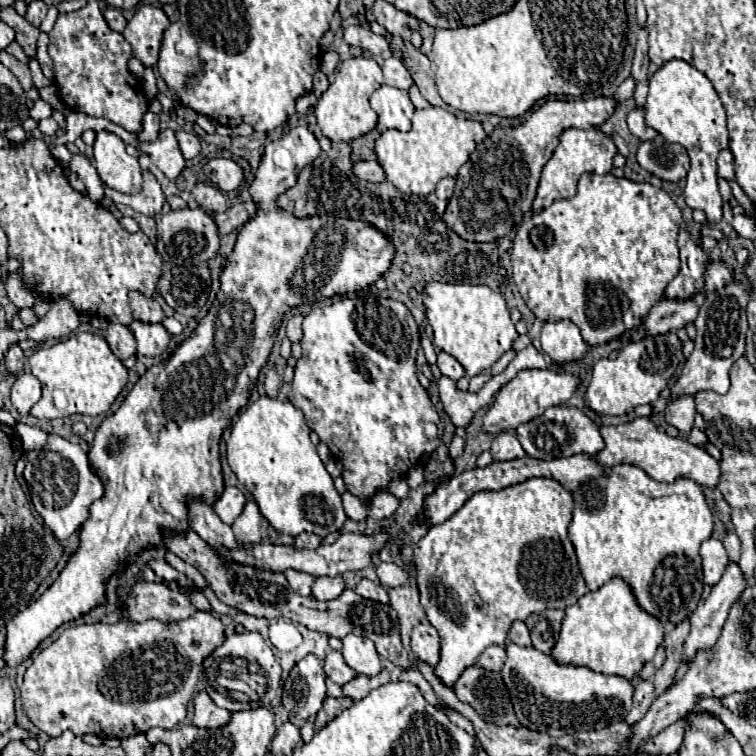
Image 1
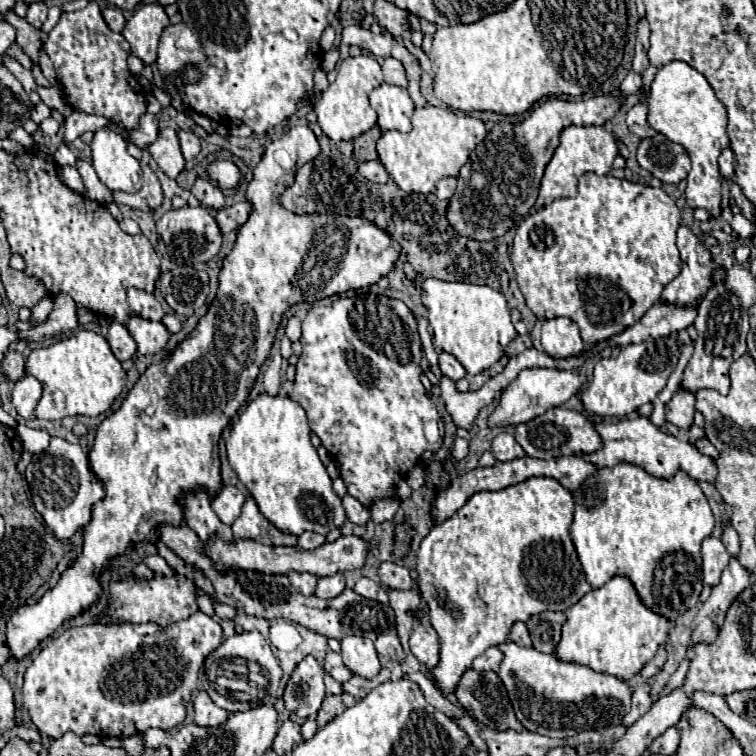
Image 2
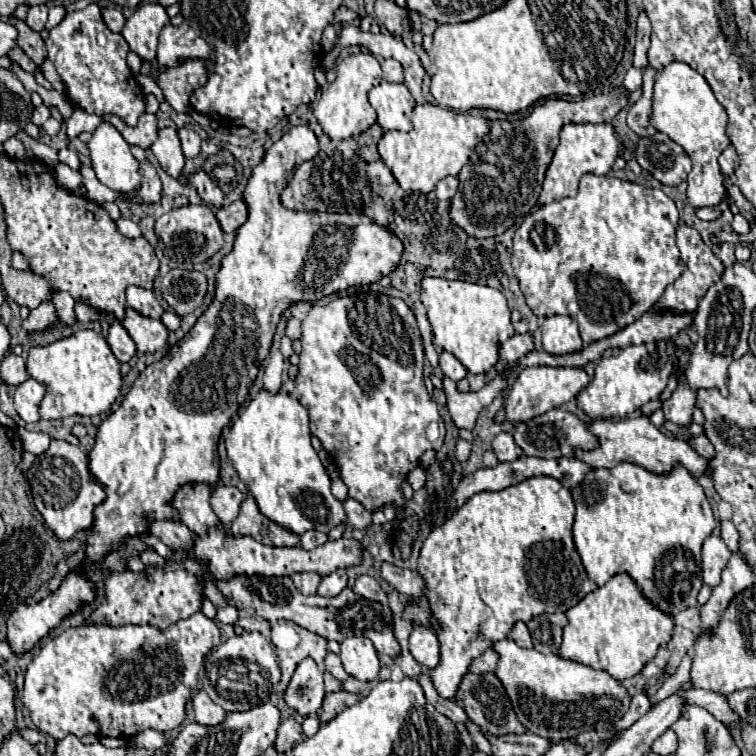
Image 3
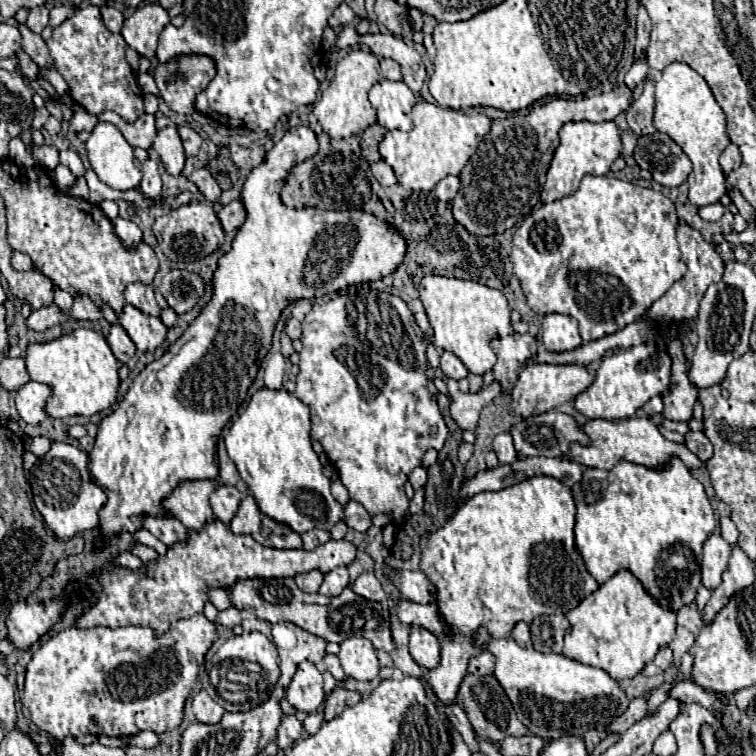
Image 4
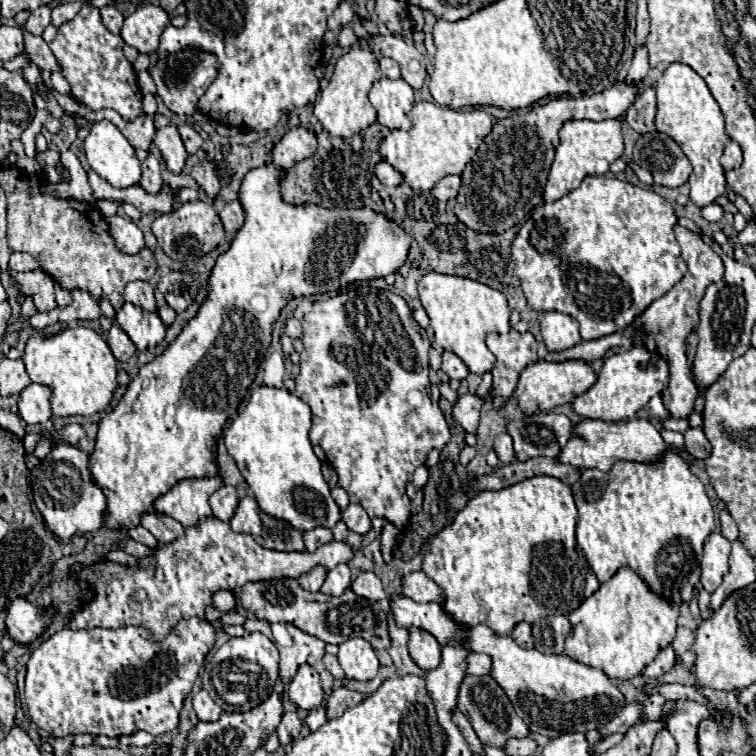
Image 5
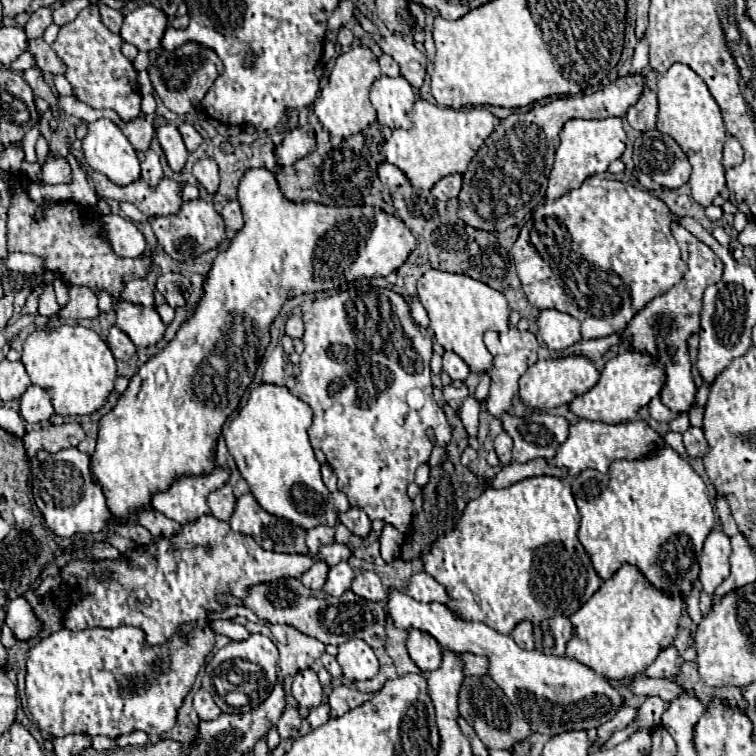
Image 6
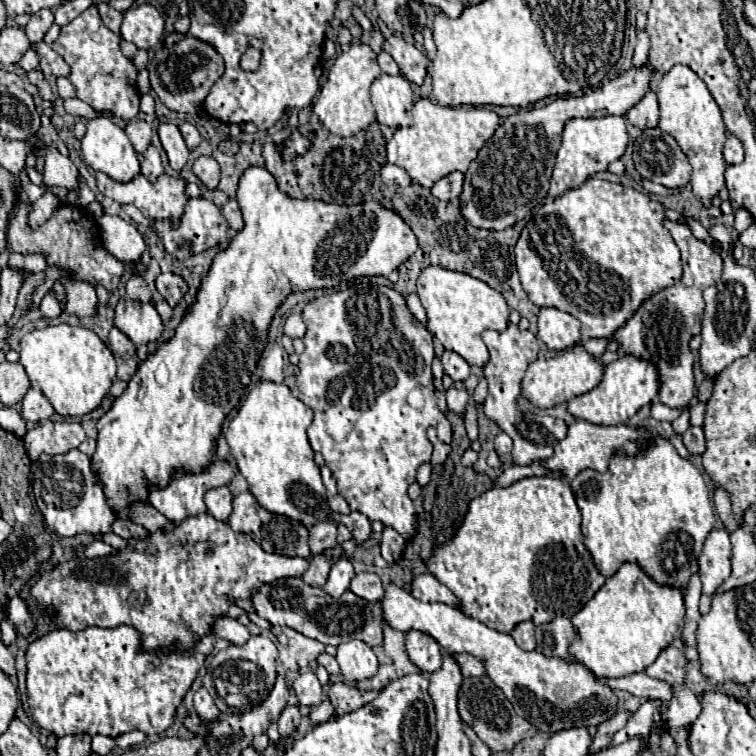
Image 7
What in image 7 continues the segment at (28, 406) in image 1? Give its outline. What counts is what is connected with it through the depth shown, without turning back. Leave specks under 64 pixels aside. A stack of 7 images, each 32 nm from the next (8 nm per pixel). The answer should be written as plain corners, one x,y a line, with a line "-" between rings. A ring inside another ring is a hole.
30,388
22,400
22,416
30,422
42,422
42,420
48,420
56,410
52,408
52,404
46,400
46,396
36,390
36,388

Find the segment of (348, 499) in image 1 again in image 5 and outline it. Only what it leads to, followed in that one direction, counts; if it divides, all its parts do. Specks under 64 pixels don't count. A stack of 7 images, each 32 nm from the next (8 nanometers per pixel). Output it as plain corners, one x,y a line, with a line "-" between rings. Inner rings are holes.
350,504
348,510
342,512
342,522
348,526
348,530
356,532
356,534
368,534
370,530
370,518
364,512
364,508
360,508
358,504

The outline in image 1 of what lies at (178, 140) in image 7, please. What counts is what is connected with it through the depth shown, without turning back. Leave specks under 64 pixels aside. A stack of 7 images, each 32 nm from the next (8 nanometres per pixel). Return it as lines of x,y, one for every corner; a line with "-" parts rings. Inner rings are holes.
166,128
160,132
158,140
156,142
144,142
144,144
134,144
140,152
146,152
154,164
170,178
174,180
182,168
184,168
184,158
182,158
182,152
180,152
180,146
178,146
178,140
176,140
176,134
174,130

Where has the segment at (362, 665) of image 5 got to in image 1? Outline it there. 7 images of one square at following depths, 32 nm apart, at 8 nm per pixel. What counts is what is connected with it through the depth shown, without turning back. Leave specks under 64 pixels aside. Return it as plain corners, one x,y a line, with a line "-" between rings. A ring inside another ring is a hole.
348,634
346,638
342,638
342,644
344,644
344,648
342,648
344,662
354,672
372,678
382,670
380,660
378,660
378,652
376,652
372,640

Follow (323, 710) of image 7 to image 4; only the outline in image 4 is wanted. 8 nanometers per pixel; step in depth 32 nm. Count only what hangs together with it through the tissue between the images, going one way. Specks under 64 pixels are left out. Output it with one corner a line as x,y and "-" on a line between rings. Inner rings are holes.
322,710
310,712
310,714
306,716
306,720
304,720
304,728
306,728
308,734
314,734
322,724
324,724
324,714
322,714

